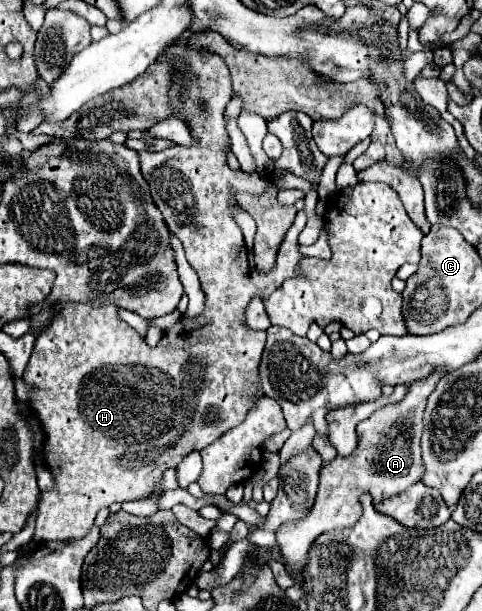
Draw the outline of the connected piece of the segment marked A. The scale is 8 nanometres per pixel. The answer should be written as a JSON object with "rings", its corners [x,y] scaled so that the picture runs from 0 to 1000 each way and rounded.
{"rings":[[[905,602],[884,619],[851,625],[842,648],[822,658],[780,671],[768,684],[743,691],[743,733],[726,746],[697,746],[689,756],[672,756],[664,769],[664,795],[643,841],[618,854],[589,854],[573,871],[573,894],[589,917],[598,939],[610,946],[618,959],[631,956],[631,930],[639,923],[643,890],[680,867],[701,867],[730,861],[751,831],[743,825],[743,812],[751,805],[768,809],[776,818],[797,818],[801,812],[817,812],[817,805],[842,802],[851,792],[863,792],[876,782],[876,743],[871,743],[871,714],[876,714],[876,678],[884,668],[884,655],[925,612],[925,602]]]}

